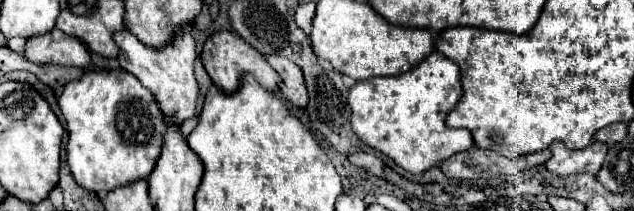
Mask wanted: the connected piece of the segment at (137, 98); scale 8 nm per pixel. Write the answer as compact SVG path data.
M88 68L82 78L64 86L58 104L68 124L66 160L82 188L102 194L150 176L166 126L154 94L136 76L126 70Z

